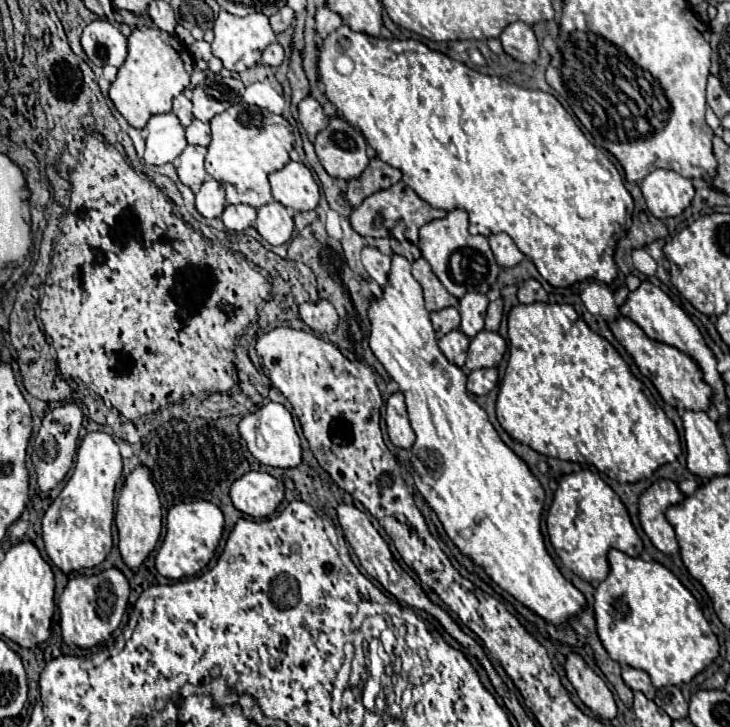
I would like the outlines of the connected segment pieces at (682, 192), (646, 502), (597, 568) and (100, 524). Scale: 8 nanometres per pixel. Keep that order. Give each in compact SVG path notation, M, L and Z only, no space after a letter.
M658 168L642 180L642 194L656 218L670 218L682 214L690 206L694 186L690 178Z
M656 480L640 496L640 524L652 544L664 554L678 554L680 550L674 528L666 520L666 510L682 500L684 494L672 480Z
M590 470L568 474L560 480L554 502L546 516L546 528L550 542L564 566L590 584L602 582L610 574L608 552L612 548L632 558L638 558L644 548L618 494Z
M88 432L78 448L72 478L60 496L50 504L42 518L42 538L46 554L64 572L94 568L112 550L114 488L122 474L122 456L118 444L106 432Z

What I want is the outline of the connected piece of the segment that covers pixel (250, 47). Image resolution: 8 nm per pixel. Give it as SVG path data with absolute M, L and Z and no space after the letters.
M220 10L216 22L214 22L214 42L212 42L212 54L222 60L224 68L230 72L244 72L246 68L252 68L260 64L262 50L270 46L276 40L276 34L270 28L270 22L264 14L250 14L244 18L232 16L226 10Z

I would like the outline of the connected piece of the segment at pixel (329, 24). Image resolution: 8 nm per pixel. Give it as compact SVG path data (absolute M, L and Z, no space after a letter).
M328 6L318 8L318 12L316 12L316 32L322 40L326 40L326 36L340 26L342 26L342 18L336 12L332 12Z

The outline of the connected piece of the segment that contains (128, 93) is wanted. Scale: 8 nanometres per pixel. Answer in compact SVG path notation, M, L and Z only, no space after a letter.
M136 28L128 38L128 58L110 86L110 100L132 128L144 128L150 116L172 110L172 98L190 84L190 74L178 54L176 38L160 28Z

